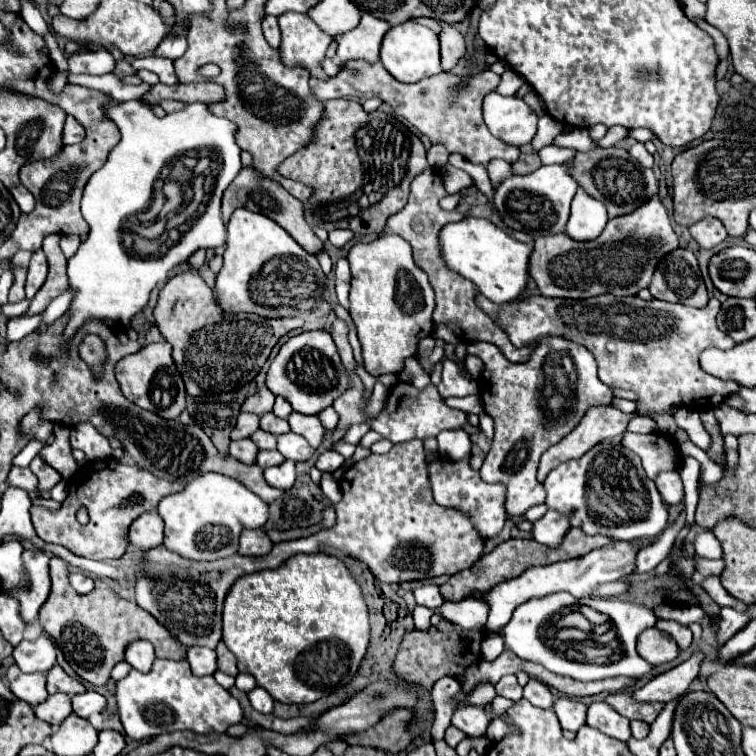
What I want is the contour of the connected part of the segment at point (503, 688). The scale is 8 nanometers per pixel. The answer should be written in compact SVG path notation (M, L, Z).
M515 675L501 677L501 681L495 685L495 691L497 695L514 702L523 697L523 687L517 683L517 677L515 677Z

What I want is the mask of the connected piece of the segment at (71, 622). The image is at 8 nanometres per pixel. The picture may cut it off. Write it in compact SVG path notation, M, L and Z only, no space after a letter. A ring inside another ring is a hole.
M51 559L51 593L49 599L39 609L39 623L49 633L57 647L63 651L67 663L75 673L93 683L95 687L105 687L111 679L111 669L125 659L125 647L137 639L147 639L155 647L159 659L185 659L185 651L175 643L173 635L145 609L121 599L111 589L93 589L87 595L79 595L69 587L67 581L69 567L63 559Z

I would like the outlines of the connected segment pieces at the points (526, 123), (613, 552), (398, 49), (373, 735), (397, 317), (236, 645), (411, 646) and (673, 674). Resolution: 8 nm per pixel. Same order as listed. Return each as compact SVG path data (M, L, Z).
M489 93L483 101L483 117L497 139L515 147L527 145L537 131L537 115L519 97Z
M611 541L609 545L605 545L601 549L593 549L583 557L575 557L569 561L559 561L559 563L551 563L551 565L543 565L543 567L531 567L523 575L519 575L511 581L505 581L501 585L495 585L493 589L489 589L483 595L473 593L471 597L489 605L487 629L495 633L499 627L503 627L511 619L513 609L517 605L529 601L533 597L545 597L545 595L557 593L557 591L567 591L573 597L591 597L599 585L623 579L625 575L629 575L635 569L635 559L641 549L643 549L643 545L637 541L631 541L631 543L629 541Z
M405 21L397 27L391 27L381 43L381 63L401 83L417 83L425 77L437 75L443 71L439 63L439 37L435 31L417 25L415 21Z
M397 709L393 711L391 715L383 717L375 727L363 731L363 733L357 733L357 735L349 735L345 737L345 741L349 745L365 745L365 747L375 747L375 749L385 749L385 751L391 751L391 753L399 753L403 751L413 735L407 731L407 723L411 721L413 717L413 711L407 711L407 709Z
M381 235L369 243L355 243L347 261L353 273L349 315L363 347L365 369L375 377L397 373L403 369L403 359L415 355L419 339L433 333L431 313L435 309L435 293L429 277L413 261L411 245L397 235Z
M325 553L295 555L277 569L243 575L233 583L223 605L223 643L237 657L239 671L253 675L257 685L267 689L273 699L313 703L355 677L369 643L367 605L345 563Z
M443 619L439 625L431 627L429 633L419 633L415 629L405 635L397 661L395 661L395 671L405 681L431 689L433 683L437 679L441 679L443 675L451 675L451 677L459 679L469 663L479 661L481 659L481 641L483 641L481 631L465 631L459 625L453 625Z
M695 653L691 659L683 661L681 665L651 677L643 687L631 691L631 697L641 703L657 703L657 701L669 703L681 697L687 691L689 683L697 677L701 661L703 661L703 655Z

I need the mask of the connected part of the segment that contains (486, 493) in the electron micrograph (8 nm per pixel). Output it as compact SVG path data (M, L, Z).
M435 459L429 465L429 479L433 487L433 497L439 505L459 509L469 517L473 527L477 527L477 533L487 541L495 539L507 519L503 501L505 501L505 489L501 485L487 485L481 481L479 473L469 467L469 459L463 461L447 461L447 459Z

